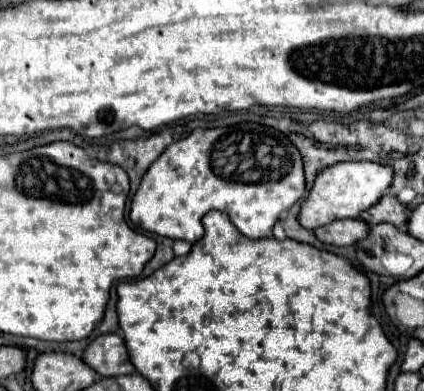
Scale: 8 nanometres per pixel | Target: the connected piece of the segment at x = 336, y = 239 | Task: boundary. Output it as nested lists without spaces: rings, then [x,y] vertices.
[[[343,219],[315,229],[315,235],[323,243],[349,247],[349,245],[355,245],[359,239],[363,239],[367,231],[369,231],[369,225],[363,223],[363,219]]]

